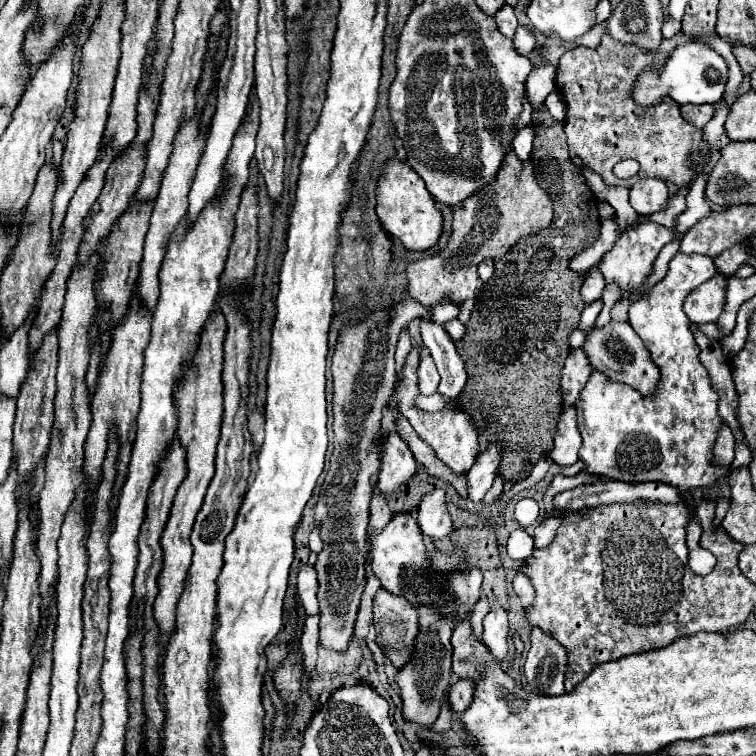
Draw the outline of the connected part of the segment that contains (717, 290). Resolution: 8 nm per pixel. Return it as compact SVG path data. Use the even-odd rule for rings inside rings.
M715 274L711 280L691 290L683 304L683 312L687 314L687 318L695 324L717 320L725 300L725 286L727 286L727 278Z

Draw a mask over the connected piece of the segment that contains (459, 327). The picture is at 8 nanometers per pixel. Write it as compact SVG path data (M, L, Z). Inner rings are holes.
M455 318L455 320L449 320L447 324L445 324L445 330L447 330L447 334L453 338L453 340L459 340L463 334L465 334L465 326Z

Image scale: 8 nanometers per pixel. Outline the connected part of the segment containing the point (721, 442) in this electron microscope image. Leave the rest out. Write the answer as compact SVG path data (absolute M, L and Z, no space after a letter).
M725 424L719 432L719 438L717 438L717 444L713 448L713 464L715 466L729 466L733 462L733 446L735 446L735 438L729 430L729 426Z

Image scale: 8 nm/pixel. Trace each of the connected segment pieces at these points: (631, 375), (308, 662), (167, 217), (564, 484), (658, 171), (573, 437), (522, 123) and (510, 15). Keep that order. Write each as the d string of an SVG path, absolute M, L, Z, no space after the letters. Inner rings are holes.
M611 320L603 328L591 328L591 332L587 332L583 352L589 356L589 364L593 366L593 370L609 376L609 380L613 380L613 382L629 384L643 394L653 392L659 382L659 370L653 364L649 350L643 346L641 338L635 334L635 330L629 326L629 322Z
M319 614L309 616L305 622L305 630L301 636L301 650L303 650L303 668L313 674L317 662L317 640L319 640Z
M197 116L189 120L189 124L181 126L181 132L177 132L177 144L173 144L173 156L169 158L169 168L165 168L165 176L161 180L159 196L153 206L151 214L151 226L145 238L145 256L141 262L141 272L137 278L137 294L143 300L143 306L153 312L159 296L159 268L165 256L165 248L169 242L169 236L177 228L179 220L187 212L187 196L189 196L189 184L193 184L193 172L197 170L197 160L201 160L201 152L205 148L205 136L197 136Z
M583 471L574 477L565 477L560 474L557 474L553 478L550 488L545 492L544 495L545 512L543 519L554 513L554 511L556 510L552 503L553 497L556 494L564 490L573 489L581 484L586 484L588 481L594 482L595 480L595 476Z
M679 32L677 36L663 40L657 50L645 52L605 34L599 48L589 50L579 46L561 56L555 86L561 96L565 90L565 134L569 152L575 152L583 160L583 166L597 172L605 184L631 188L641 178L669 178L673 184L685 186L693 178L687 158L689 152L701 148L703 132L683 120L679 104L669 98L649 110L643 110L631 100L631 88L637 74L645 66L661 66L669 52L687 40L693 40L693 36L689 38L685 32ZM625 158L633 158L641 164L639 174L631 180L619 180L613 174L613 166Z
M564 406L557 425L555 448L549 454L559 466L569 466L579 459L582 438L577 428L575 406Z
M525 93L524 100L523 100L523 111L518 119L514 121L514 131L515 135L516 132L525 127L527 124L531 122L531 115L533 112L533 109L530 105L530 103L527 100L527 95Z
M505 4L501 10L497 10L495 12L495 22L497 22L497 28L499 28L499 32L501 34L505 34L507 38L513 38L513 34L515 34L515 30L517 30L517 16L515 16L515 12L513 12L513 8L509 6L509 4Z

